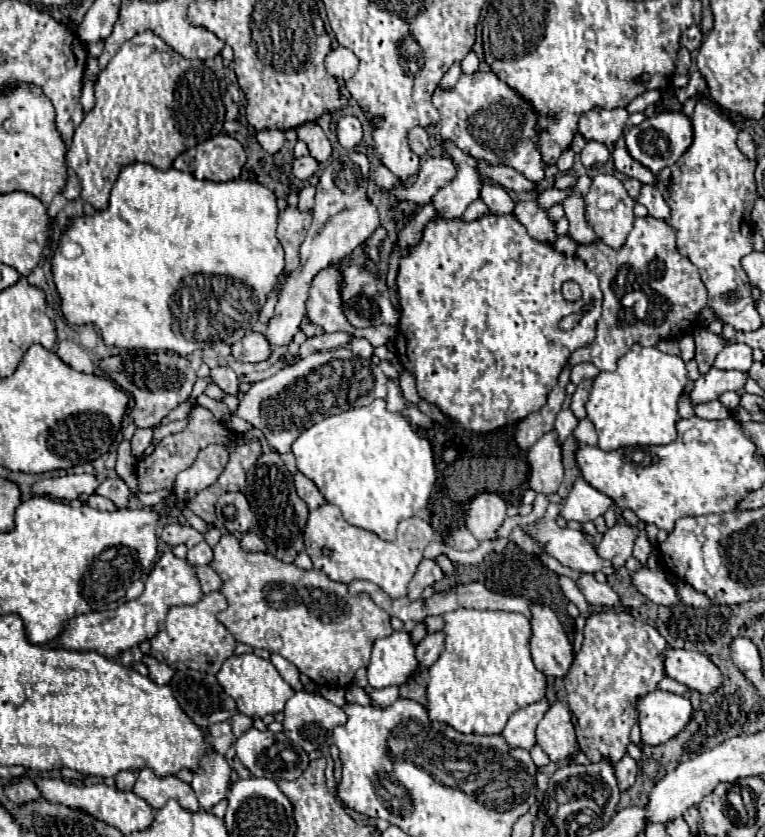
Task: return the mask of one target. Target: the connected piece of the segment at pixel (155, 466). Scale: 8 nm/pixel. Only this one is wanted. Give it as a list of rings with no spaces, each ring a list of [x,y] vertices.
[[[194,406],[192,412],[190,412],[190,418],[188,418],[188,426],[178,432],[178,434],[172,434],[172,436],[166,436],[150,456],[142,458],[138,462],[138,486],[142,492],[156,492],[156,490],[162,490],[162,488],[168,488],[168,472],[180,472],[180,470],[186,470],[196,454],[206,448],[208,444],[224,444],[228,440],[228,430],[218,422],[214,420],[212,412],[204,406]]]

